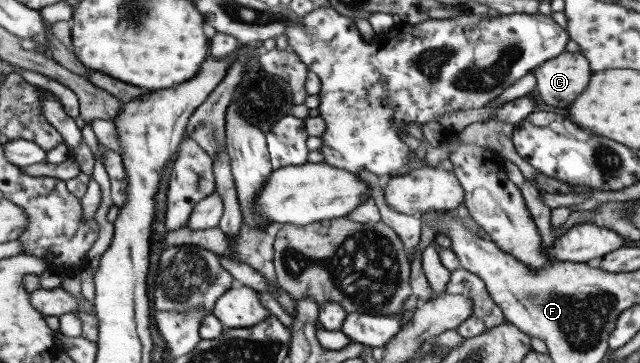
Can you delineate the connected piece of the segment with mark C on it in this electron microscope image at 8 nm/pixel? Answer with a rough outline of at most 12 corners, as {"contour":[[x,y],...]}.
{"contour":[[561,52],[530,71],[544,104],[568,108],[587,86],[589,61]]}

